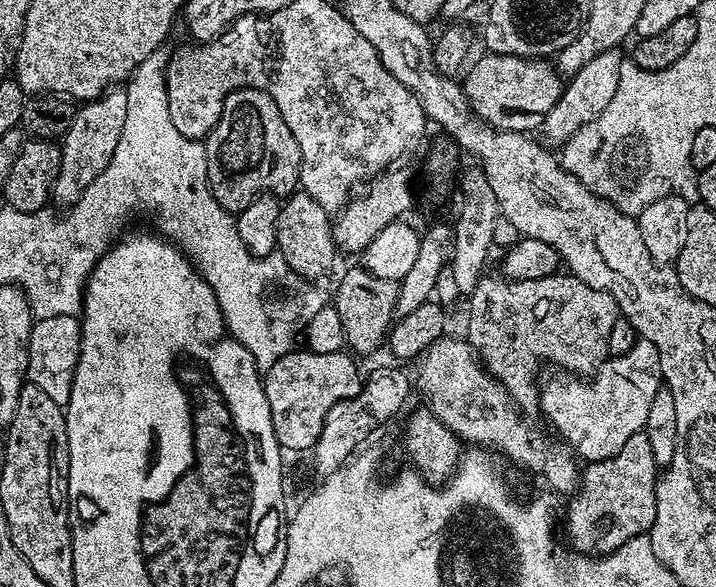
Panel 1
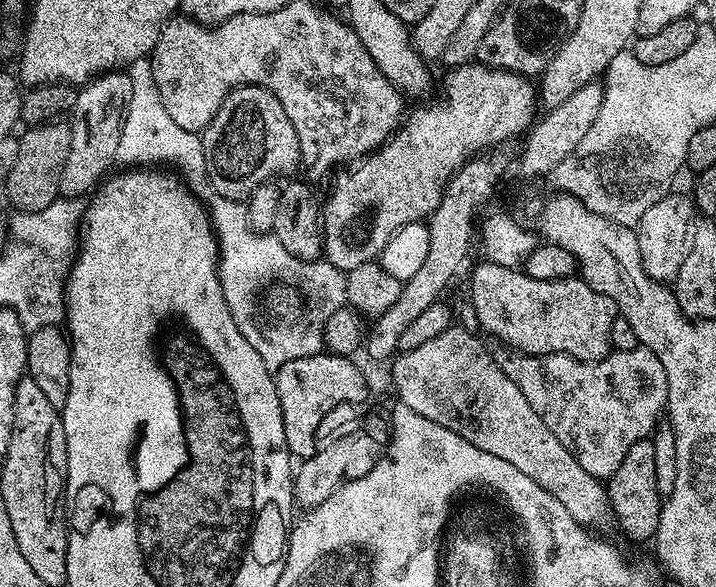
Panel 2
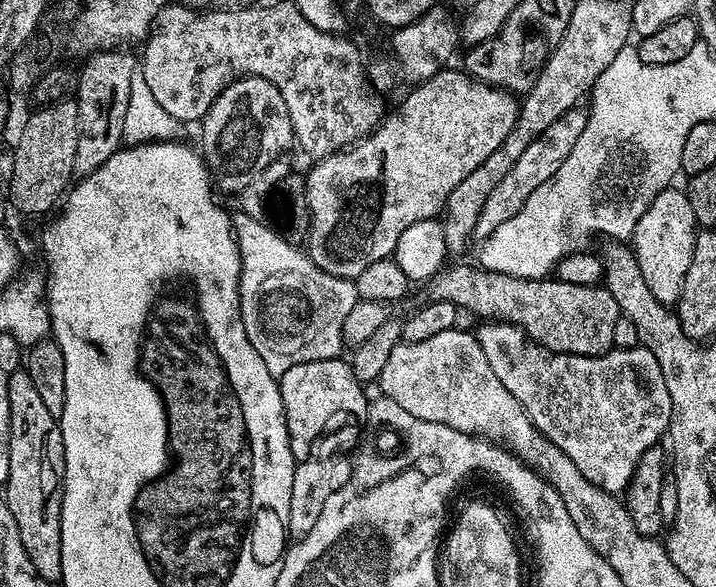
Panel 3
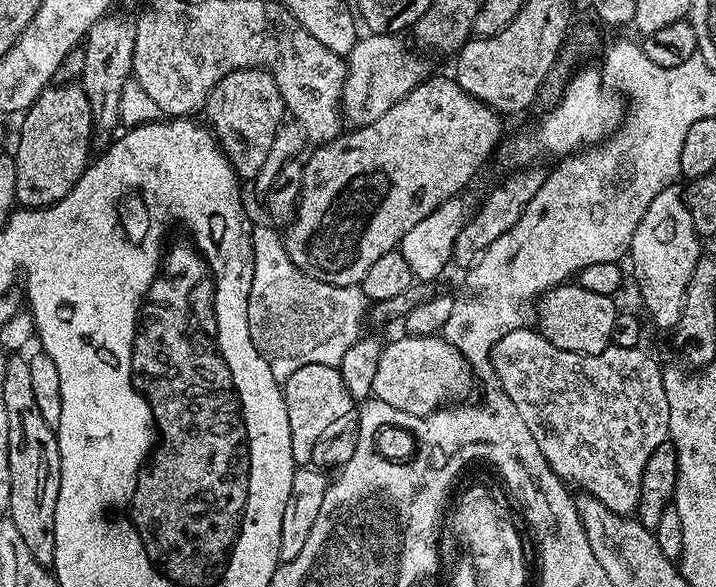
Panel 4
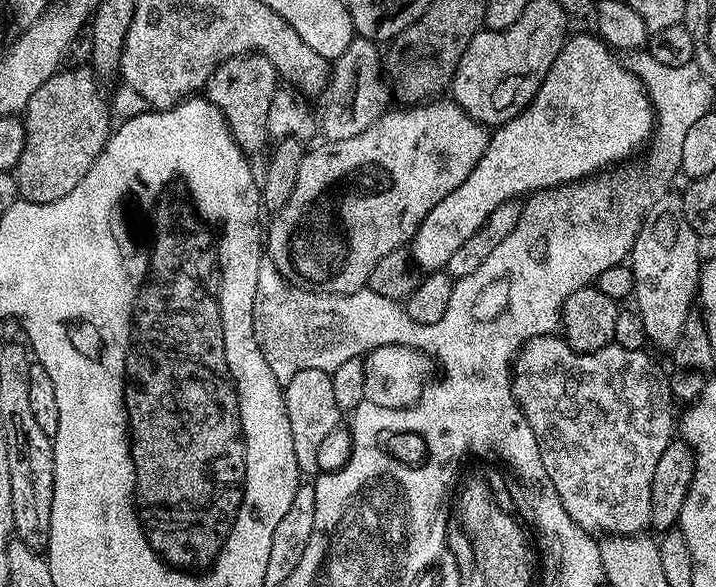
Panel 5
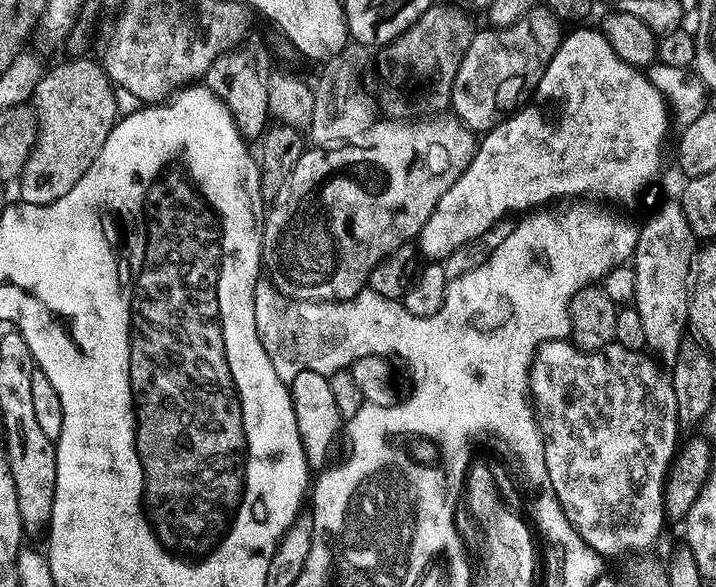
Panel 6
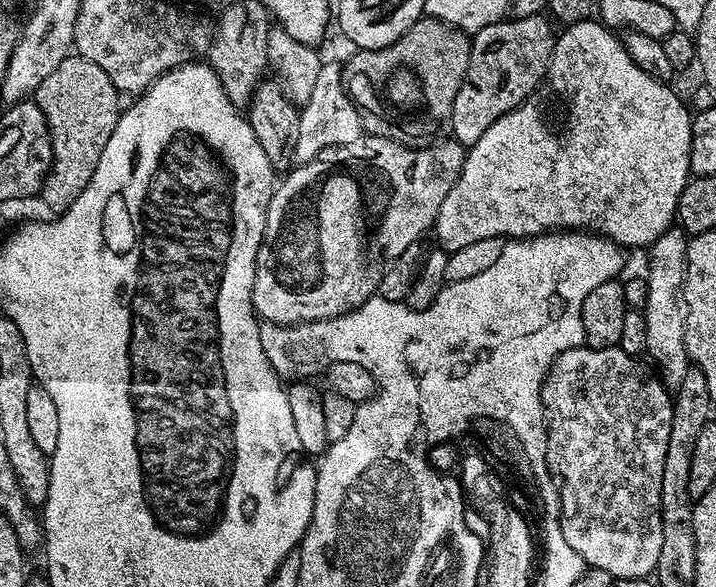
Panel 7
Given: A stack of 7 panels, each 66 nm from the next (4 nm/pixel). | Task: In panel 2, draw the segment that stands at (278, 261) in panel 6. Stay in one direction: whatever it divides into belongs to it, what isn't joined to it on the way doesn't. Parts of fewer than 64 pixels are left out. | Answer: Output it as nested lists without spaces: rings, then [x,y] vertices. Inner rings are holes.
[[[469,62],[453,67],[452,72],[444,80],[444,100],[436,100],[433,104],[424,104],[421,108],[416,108],[405,115],[399,129],[392,137],[375,152],[369,152],[355,165],[356,172],[344,172],[332,184],[332,189],[328,192],[328,197],[322,200],[322,223],[324,226],[324,250],[323,259],[332,263],[336,268],[341,268],[343,272],[348,271],[354,266],[362,266],[366,262],[376,260],[380,253],[383,252],[386,242],[390,242],[390,238],[402,226],[407,224],[418,224],[427,221],[432,215],[433,210],[438,206],[438,202],[444,193],[444,187],[448,185],[453,174],[469,160],[477,154],[483,153],[485,150],[491,149],[493,146],[503,145],[511,136],[517,138],[523,137],[528,129],[532,127],[537,119],[538,111],[538,88],[529,77],[520,76],[517,72],[507,72],[506,70],[498,70],[497,68],[487,68],[485,64],[479,62]]]

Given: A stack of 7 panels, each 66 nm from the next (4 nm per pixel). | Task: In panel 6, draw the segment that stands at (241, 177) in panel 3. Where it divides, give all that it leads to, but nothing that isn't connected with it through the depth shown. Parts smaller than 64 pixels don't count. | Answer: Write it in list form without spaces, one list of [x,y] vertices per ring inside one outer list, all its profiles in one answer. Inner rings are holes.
[[[241,43],[224,52],[210,66],[202,80],[206,87],[230,110],[234,122],[245,138],[259,137],[269,121],[268,77],[274,71],[272,56],[264,44]]]

